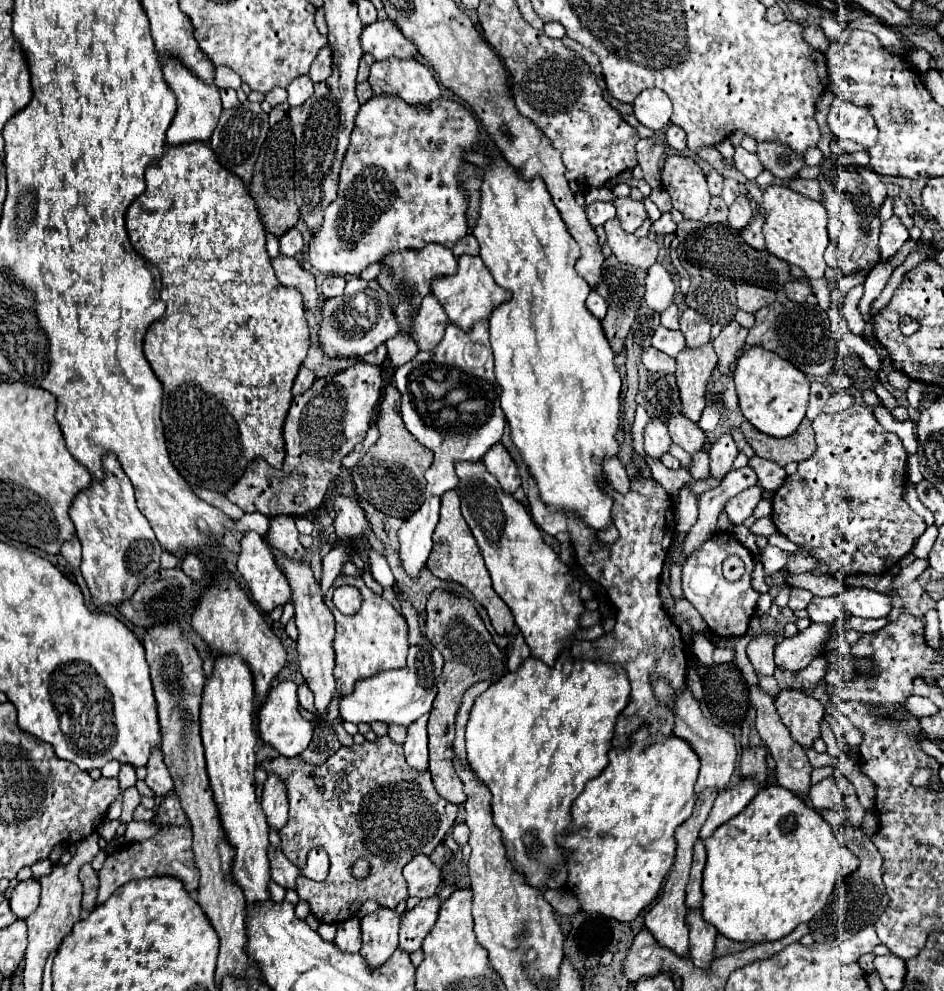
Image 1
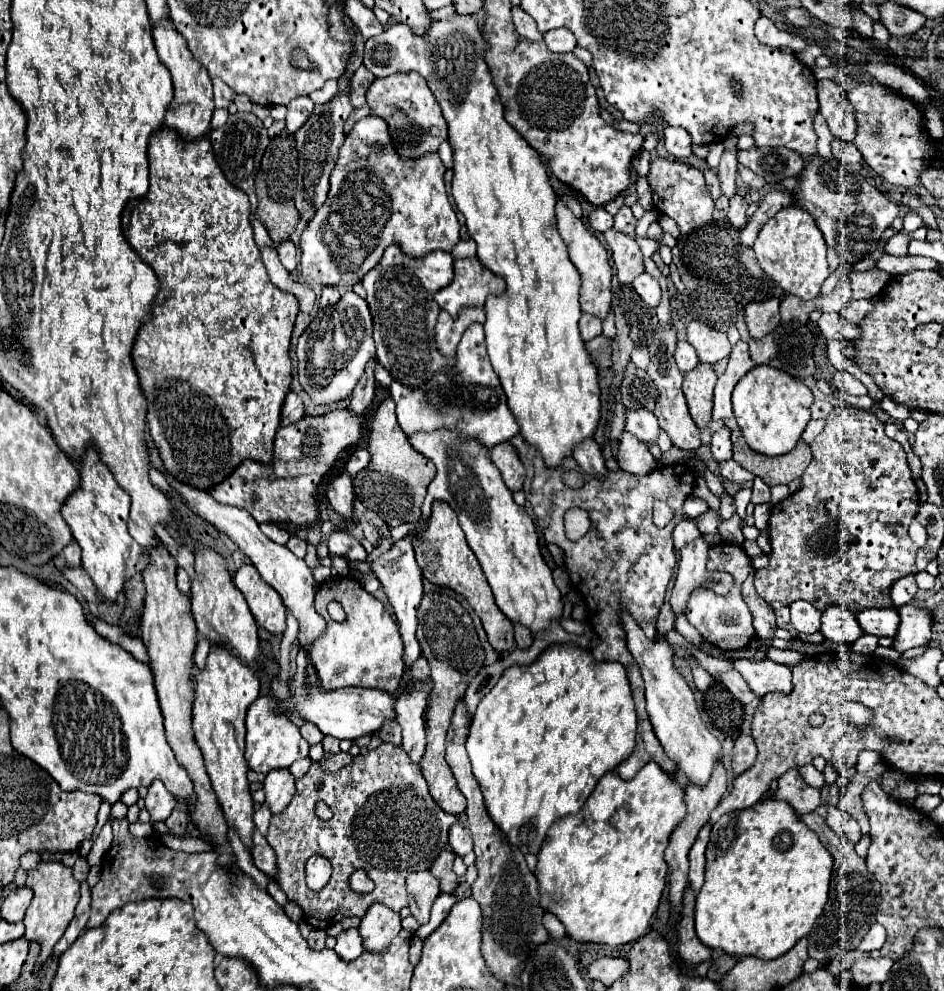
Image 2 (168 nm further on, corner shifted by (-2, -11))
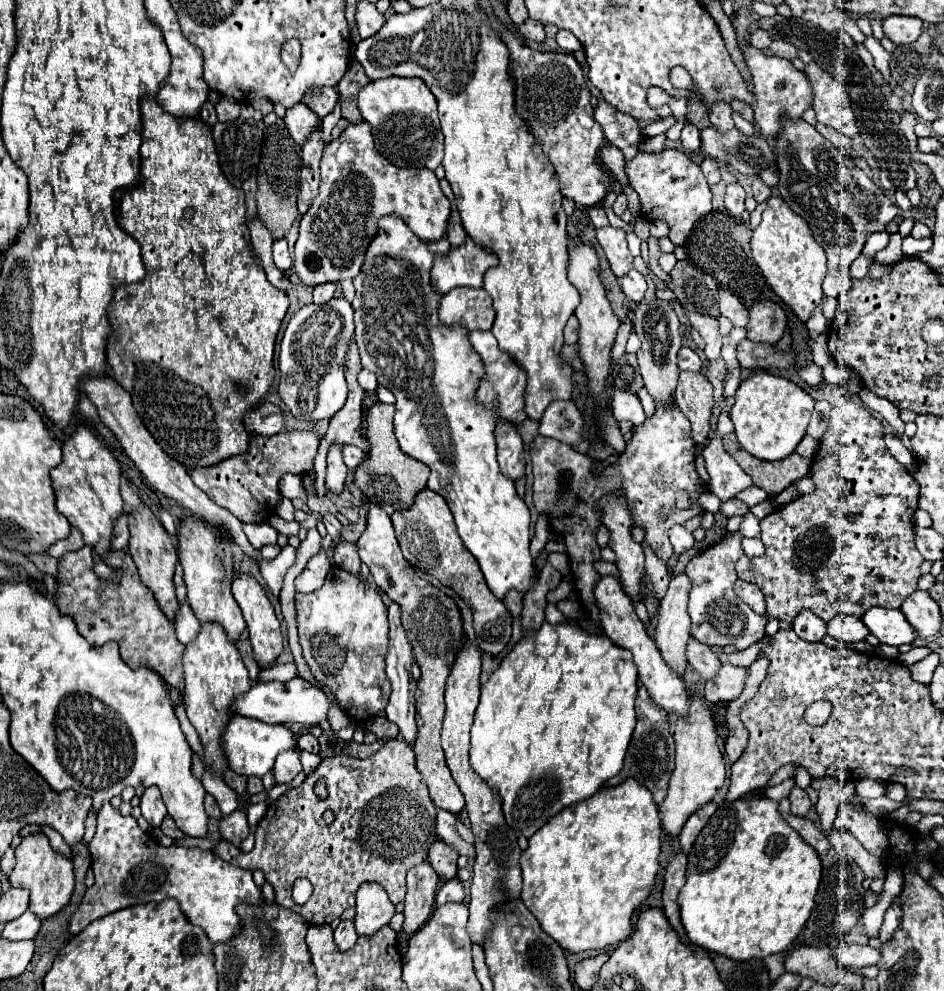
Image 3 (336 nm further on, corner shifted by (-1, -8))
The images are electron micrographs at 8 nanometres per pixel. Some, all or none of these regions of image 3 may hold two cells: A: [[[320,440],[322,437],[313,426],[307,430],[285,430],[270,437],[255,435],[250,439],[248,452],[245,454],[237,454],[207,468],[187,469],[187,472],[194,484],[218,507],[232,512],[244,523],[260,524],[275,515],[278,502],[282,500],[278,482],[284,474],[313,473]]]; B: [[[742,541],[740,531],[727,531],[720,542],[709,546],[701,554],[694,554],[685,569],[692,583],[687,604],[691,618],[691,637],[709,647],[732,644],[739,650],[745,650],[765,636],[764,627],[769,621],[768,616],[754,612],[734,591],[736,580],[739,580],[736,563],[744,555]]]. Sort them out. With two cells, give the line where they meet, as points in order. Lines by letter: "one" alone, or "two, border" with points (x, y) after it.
A: one
B: one

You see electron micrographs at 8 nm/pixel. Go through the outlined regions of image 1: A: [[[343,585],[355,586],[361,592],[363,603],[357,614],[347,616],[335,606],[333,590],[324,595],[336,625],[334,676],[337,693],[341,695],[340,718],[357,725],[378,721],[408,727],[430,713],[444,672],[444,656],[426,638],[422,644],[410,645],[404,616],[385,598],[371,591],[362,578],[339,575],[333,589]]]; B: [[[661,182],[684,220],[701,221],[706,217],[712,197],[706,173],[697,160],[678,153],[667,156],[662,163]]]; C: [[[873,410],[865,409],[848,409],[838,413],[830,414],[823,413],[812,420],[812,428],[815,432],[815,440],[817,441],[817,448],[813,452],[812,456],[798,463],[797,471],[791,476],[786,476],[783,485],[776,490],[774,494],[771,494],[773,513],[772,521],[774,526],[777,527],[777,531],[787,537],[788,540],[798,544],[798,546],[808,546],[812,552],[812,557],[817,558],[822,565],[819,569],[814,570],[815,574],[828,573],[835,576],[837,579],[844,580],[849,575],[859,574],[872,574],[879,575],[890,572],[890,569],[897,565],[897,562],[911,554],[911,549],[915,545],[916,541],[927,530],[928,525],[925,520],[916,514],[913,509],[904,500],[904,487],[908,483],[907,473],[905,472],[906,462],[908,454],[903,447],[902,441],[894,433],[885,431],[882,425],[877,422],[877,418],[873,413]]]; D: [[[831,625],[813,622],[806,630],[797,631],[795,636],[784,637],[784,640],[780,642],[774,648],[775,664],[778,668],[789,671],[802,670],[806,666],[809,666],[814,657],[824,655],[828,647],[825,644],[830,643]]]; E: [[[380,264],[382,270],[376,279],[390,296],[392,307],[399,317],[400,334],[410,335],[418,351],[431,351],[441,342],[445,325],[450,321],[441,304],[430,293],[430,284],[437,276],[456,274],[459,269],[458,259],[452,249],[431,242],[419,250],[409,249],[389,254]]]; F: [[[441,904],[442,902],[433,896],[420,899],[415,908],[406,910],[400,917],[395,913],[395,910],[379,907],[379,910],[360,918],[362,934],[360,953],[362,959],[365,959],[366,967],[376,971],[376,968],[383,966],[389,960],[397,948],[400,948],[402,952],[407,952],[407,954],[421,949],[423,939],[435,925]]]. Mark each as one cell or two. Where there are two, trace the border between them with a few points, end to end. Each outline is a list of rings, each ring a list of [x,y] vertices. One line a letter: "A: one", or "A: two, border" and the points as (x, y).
A: two, border (410, 645), (402, 667), (364, 677), (354, 685), (351, 693), (341, 697)
B: one
C: one
D: one
E: two, border (429, 293), (422, 299), (414, 316), (409, 321), (409, 334)
F: two, border (400, 917), (398, 932), (398, 947)

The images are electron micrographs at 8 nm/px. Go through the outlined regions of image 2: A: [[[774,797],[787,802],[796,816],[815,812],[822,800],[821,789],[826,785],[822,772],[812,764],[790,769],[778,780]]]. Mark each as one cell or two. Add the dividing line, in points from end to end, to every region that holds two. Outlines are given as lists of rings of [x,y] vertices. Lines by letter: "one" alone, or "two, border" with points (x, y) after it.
A: two, border (796, 768), (798, 774), (805, 782), (820, 790)

